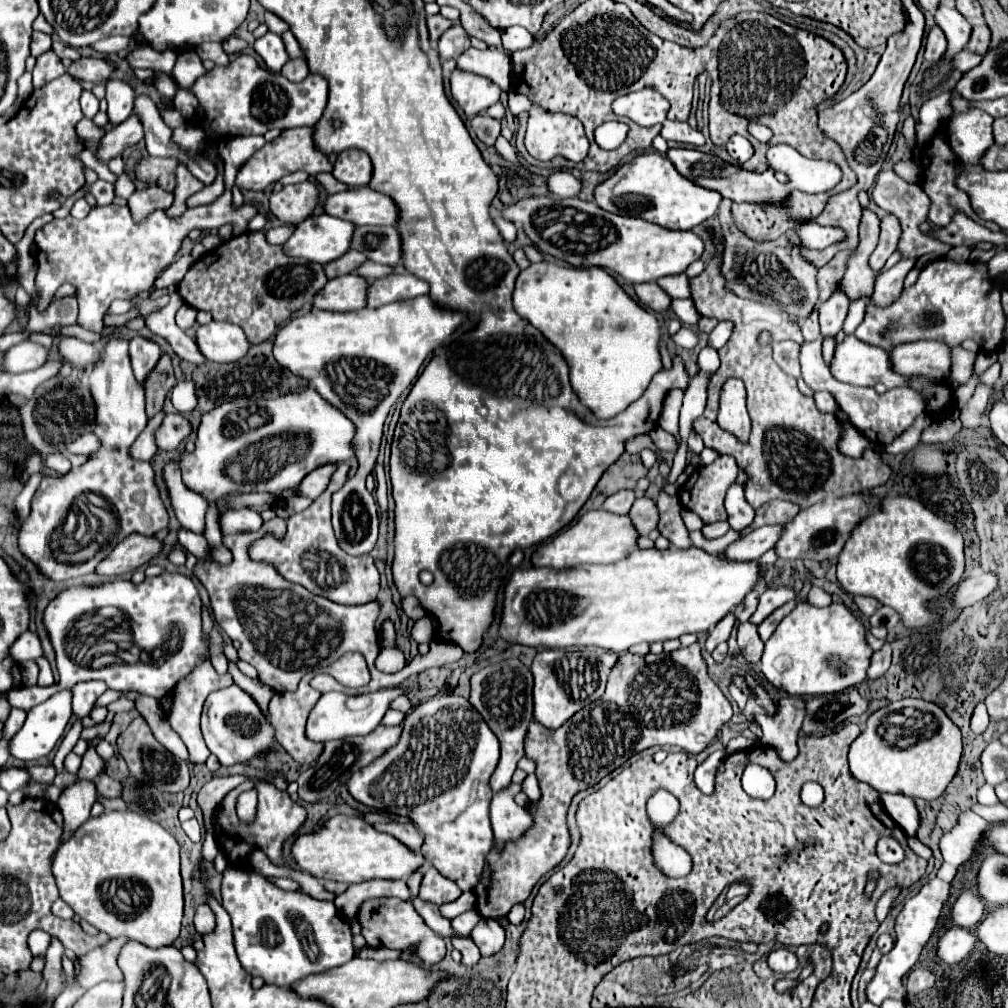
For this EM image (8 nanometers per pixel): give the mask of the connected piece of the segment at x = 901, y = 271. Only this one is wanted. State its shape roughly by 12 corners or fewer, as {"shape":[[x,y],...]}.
{"shape":[[900,260],[876,278],[870,302],[890,306],[914,260]]}

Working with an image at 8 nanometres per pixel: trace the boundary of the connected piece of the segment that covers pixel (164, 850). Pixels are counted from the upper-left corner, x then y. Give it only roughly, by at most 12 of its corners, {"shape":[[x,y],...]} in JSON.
{"shape":[[104,812],[52,864],[60,898],[110,938],[180,934],[180,846]]}

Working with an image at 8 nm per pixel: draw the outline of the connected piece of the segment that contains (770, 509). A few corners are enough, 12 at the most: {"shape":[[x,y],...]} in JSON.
{"shape":[[778,500],[762,504],[742,536],[754,528],[788,522],[800,506]]}

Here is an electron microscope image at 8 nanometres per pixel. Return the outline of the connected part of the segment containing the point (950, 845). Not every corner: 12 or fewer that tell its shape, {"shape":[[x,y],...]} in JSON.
{"shape":[[972,810],[940,840],[943,864],[969,861],[988,822]]}

